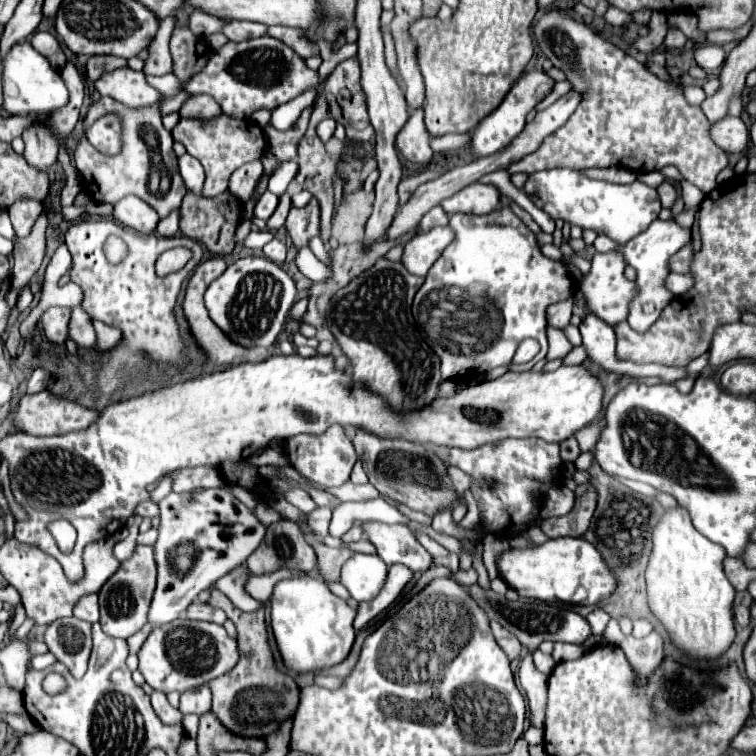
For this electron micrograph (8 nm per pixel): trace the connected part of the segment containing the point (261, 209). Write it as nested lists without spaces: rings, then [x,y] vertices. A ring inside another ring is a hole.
[[[266,190],[266,192],[262,194],[262,198],[258,200],[256,208],[254,208],[254,216],[262,218],[262,220],[268,220],[268,218],[274,214],[276,206],[278,206],[278,196],[274,196],[272,192]]]

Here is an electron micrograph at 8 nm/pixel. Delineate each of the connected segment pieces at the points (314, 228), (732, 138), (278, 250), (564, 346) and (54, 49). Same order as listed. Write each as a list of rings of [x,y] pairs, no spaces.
[[[312,198],[306,206],[290,208],[290,214],[286,218],[286,230],[294,242],[296,248],[308,244],[308,238],[320,234],[320,210],[318,200]]]
[[[726,116],[714,122],[710,126],[710,138],[714,138],[714,144],[724,152],[744,152],[750,144],[746,124],[734,116]]]
[[[274,238],[272,242],[268,242],[264,246],[264,256],[276,264],[282,264],[286,260],[286,246],[284,242],[280,242],[278,238]]]
[[[548,328],[548,342],[550,342],[550,350],[548,350],[546,360],[564,358],[564,356],[572,350],[572,344],[568,342],[568,338],[564,336],[564,332],[562,332],[562,330]]]
[[[36,32],[36,34],[32,36],[30,44],[32,44],[42,56],[50,58],[52,66],[58,66],[58,70],[64,68],[64,64],[66,64],[66,56],[64,56],[62,46],[60,46],[60,42],[56,40],[54,34],[50,34],[50,32]]]

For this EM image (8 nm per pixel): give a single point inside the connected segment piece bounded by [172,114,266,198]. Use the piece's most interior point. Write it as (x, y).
(222, 144)

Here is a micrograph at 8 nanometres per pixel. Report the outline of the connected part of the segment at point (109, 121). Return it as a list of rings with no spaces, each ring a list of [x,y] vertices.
[[[108,114],[108,116],[96,120],[86,130],[86,138],[102,154],[108,154],[108,156],[118,154],[120,146],[122,146],[120,144],[120,118],[114,116],[114,114]]]

